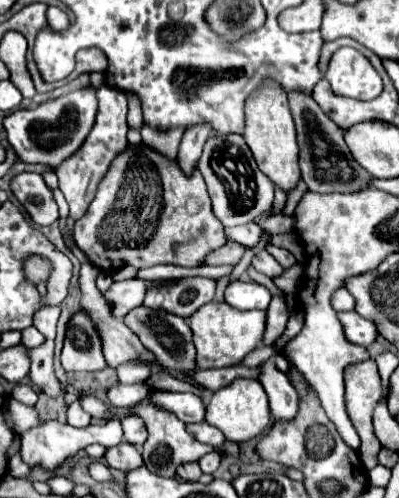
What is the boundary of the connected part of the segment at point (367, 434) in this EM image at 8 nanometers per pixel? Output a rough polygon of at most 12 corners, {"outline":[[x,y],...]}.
{"outline":[[375,360],[345,368],[345,404],[367,470],[381,444],[373,408],[381,398]]}

